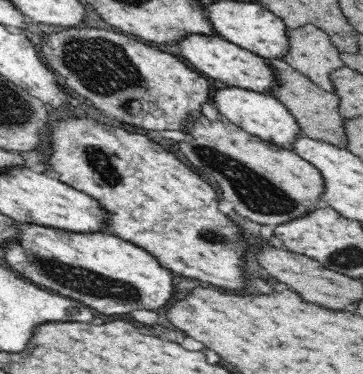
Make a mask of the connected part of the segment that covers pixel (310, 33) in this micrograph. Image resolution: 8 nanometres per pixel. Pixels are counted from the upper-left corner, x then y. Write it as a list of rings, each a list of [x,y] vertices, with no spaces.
[[[314,25],[288,28],[288,55],[283,60],[321,89],[335,93],[330,77],[332,71],[345,66],[341,57],[328,34]]]

